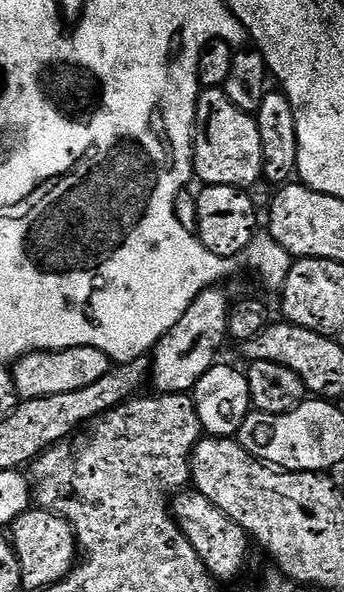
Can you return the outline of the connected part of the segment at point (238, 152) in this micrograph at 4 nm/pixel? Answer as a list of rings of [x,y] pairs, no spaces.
[[[202,90],[200,102],[209,106],[193,144],[193,173],[210,187],[253,189],[263,175],[263,141],[256,118],[250,112],[231,105],[224,90]]]

